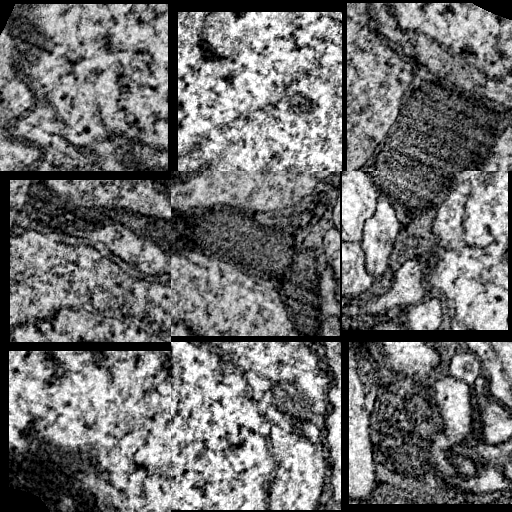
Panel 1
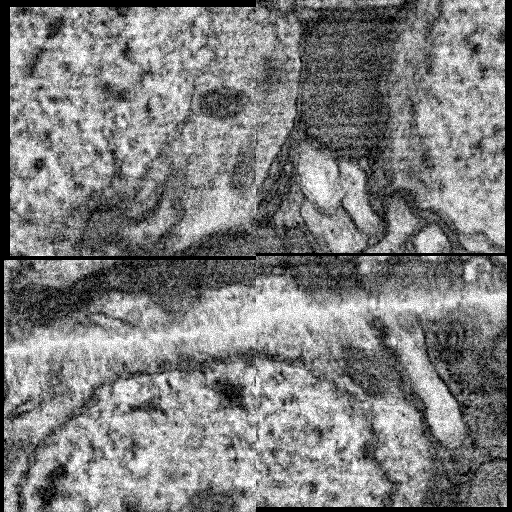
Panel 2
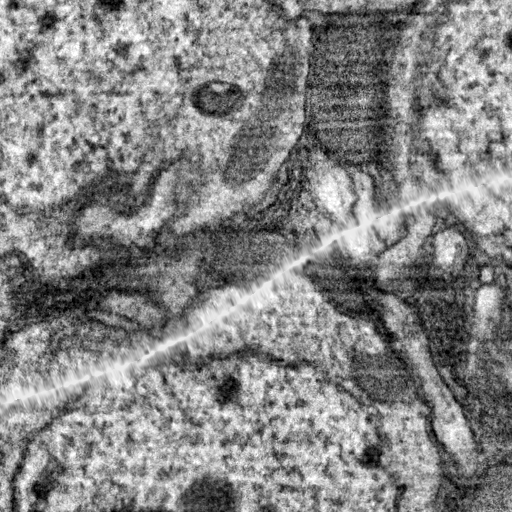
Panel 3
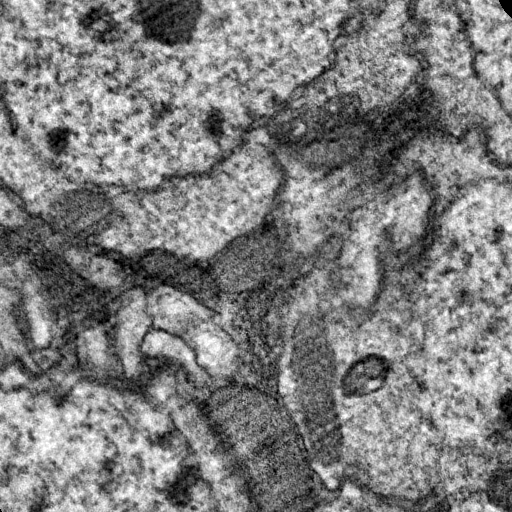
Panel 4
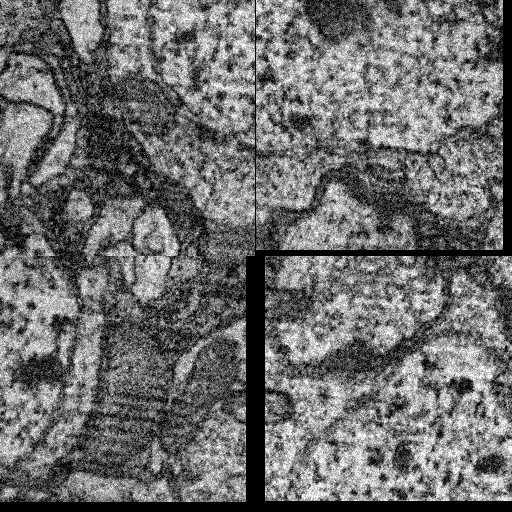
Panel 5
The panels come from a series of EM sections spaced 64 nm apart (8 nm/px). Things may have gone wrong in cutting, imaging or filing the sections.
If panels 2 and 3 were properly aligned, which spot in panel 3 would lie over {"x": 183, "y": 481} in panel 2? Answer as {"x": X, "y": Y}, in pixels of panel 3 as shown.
{"x": 179, "y": 476}

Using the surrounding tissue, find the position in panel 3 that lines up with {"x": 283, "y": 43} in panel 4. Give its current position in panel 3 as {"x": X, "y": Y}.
{"x": 128, "y": 422}

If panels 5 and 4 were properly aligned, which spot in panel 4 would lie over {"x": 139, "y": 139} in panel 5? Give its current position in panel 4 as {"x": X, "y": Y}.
{"x": 92, "y": 243}

